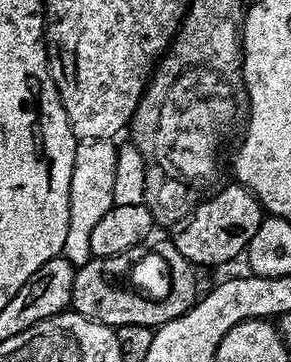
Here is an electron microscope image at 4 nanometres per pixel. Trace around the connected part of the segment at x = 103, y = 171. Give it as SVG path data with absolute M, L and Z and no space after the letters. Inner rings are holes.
M92 140L78 145L70 183L70 229L62 247L62 255L72 265L87 264L92 259L92 226L96 226L96 222L100 222L100 218L104 218L104 214L115 207L112 192L116 179L117 154L117 147L108 140Z

